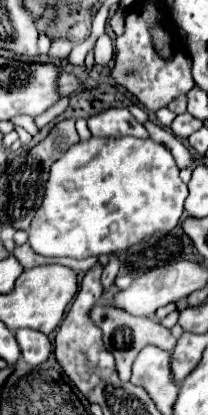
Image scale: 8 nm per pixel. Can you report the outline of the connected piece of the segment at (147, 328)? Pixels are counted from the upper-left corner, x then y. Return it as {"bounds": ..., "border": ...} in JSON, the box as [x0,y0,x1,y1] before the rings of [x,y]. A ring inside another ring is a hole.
{"bounds":[90,306,176,382],"border":[[[94,306],[90,310],[90,318],[96,322],[96,326],[102,328],[104,332],[104,344],[106,348],[114,354],[116,358],[116,368],[118,368],[118,376],[128,382],[130,380],[130,374],[132,374],[132,364],[138,356],[138,352],[148,346],[148,344],[154,344],[158,348],[164,348],[164,350],[172,350],[176,346],[176,338],[170,334],[168,328],[164,328],[162,324],[150,320],[150,318],[136,318],[136,316],[128,316],[128,312],[120,312],[118,308],[112,308],[112,306]]]}

